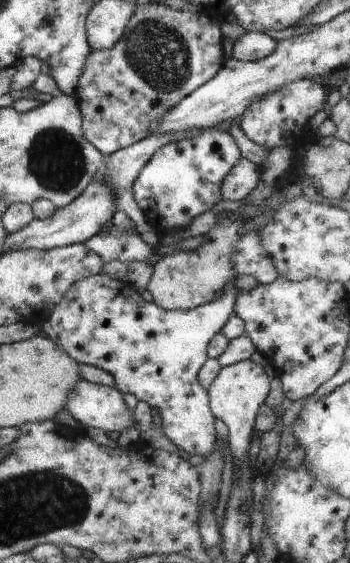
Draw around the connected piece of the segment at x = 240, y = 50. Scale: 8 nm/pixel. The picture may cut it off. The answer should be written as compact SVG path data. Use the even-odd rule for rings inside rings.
M245 32L233 43L233 57L243 62L268 57L279 45L277 39L264 32Z

